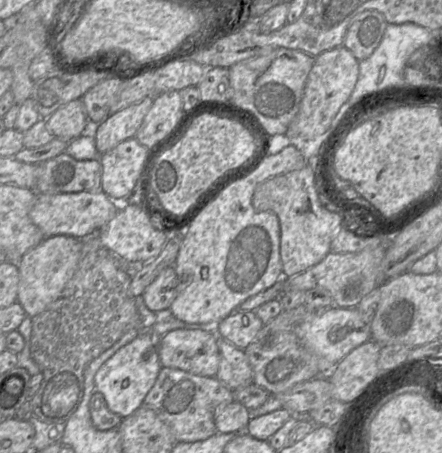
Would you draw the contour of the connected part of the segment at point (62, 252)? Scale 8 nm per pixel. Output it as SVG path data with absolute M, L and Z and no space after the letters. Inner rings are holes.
M68 235L45 237L18 261L19 286L17 301L33 317L54 302L74 275L81 258L82 240Z

